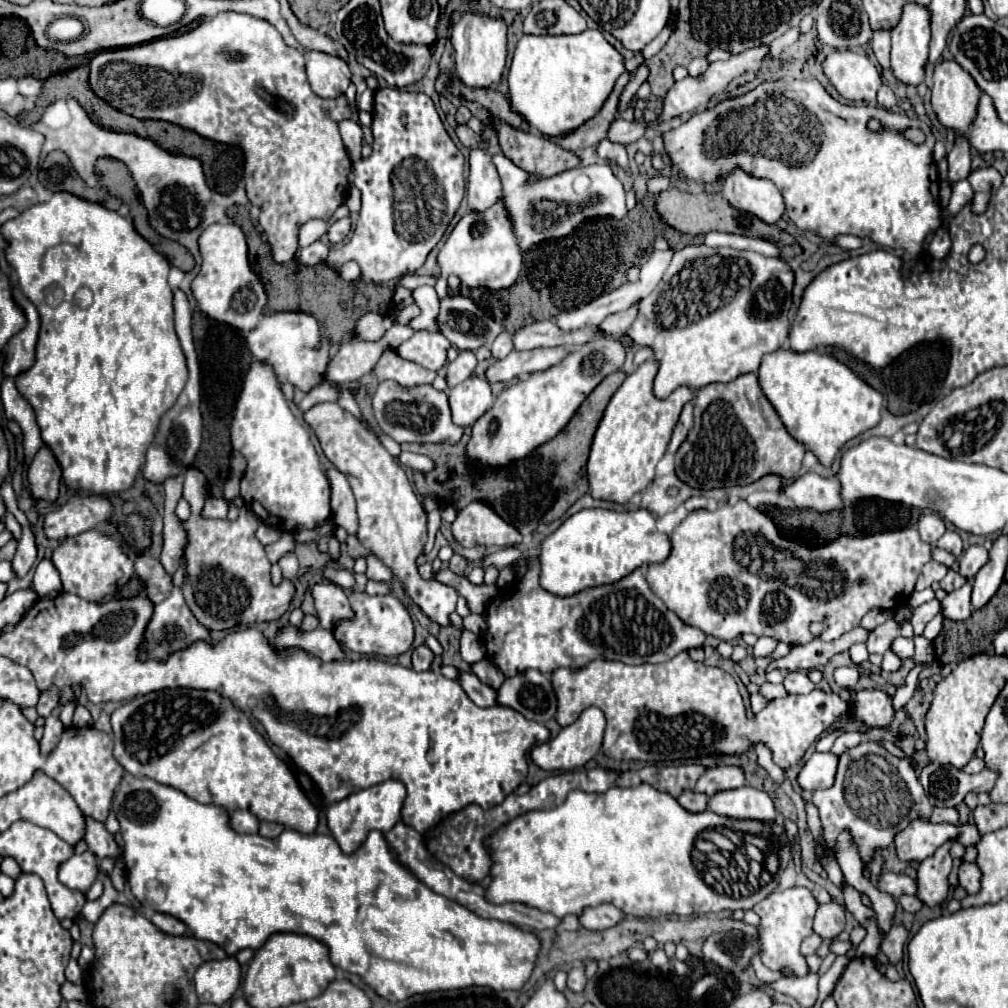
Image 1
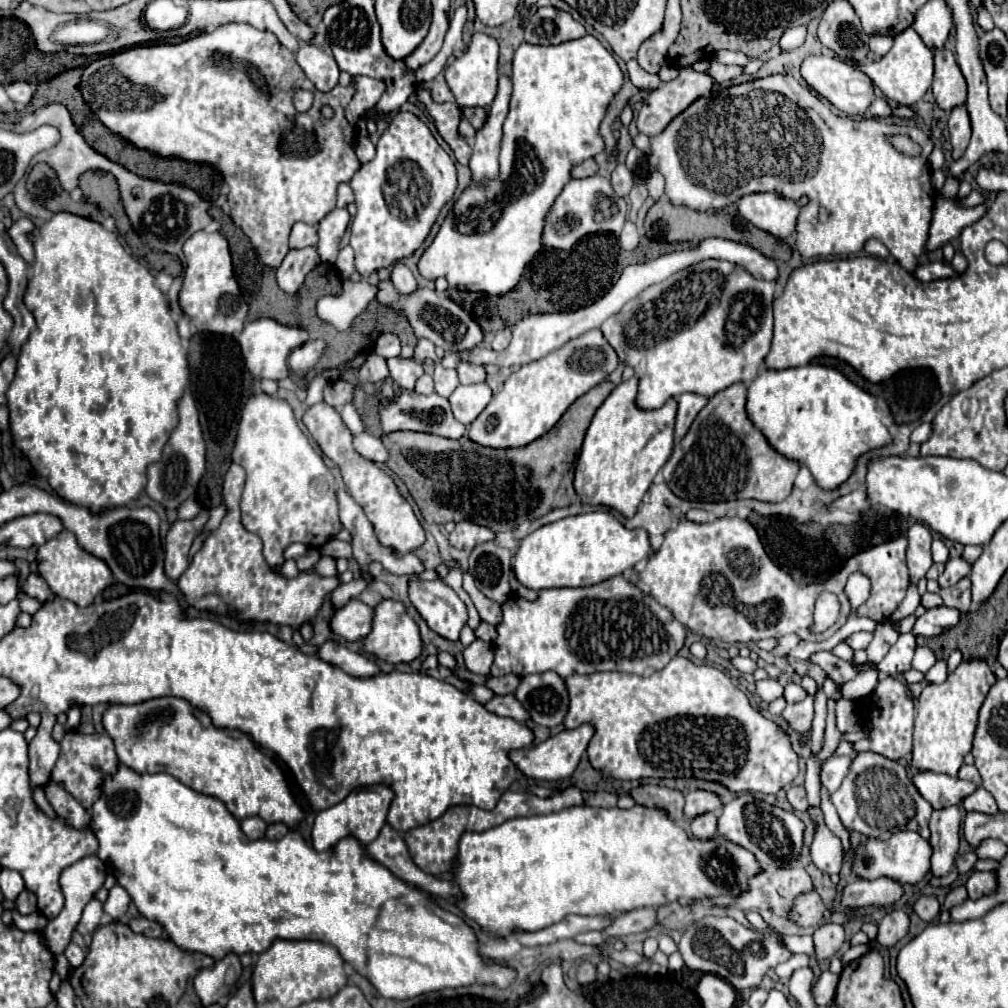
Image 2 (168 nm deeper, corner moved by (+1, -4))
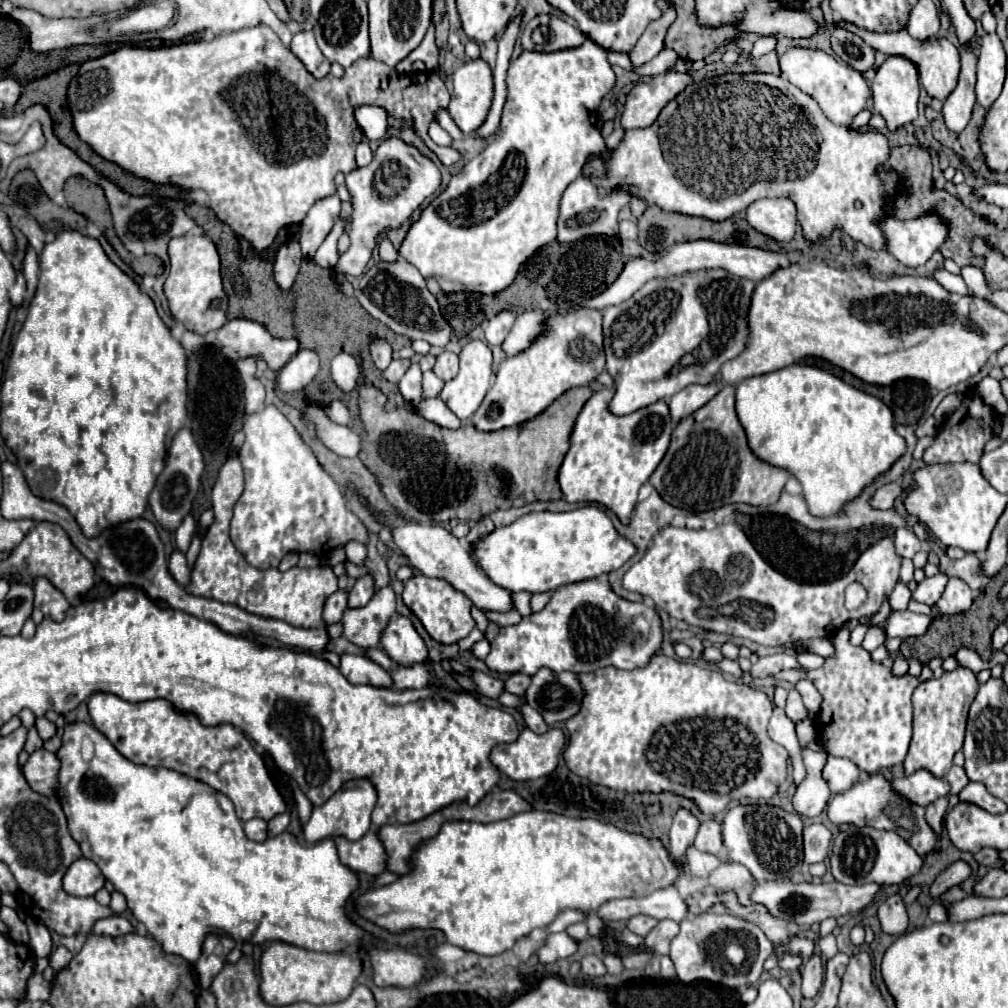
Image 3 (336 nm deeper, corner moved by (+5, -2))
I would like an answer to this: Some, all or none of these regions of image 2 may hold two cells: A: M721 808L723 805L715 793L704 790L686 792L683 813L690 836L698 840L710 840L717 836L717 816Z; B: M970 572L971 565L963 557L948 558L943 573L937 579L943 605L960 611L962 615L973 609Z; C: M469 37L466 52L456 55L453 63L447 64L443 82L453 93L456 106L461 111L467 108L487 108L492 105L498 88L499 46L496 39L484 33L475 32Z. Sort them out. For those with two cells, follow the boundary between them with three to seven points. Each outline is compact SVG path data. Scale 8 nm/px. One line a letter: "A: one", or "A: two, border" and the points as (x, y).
A: two, border (717, 813), (714, 811), (704, 812), (687, 822)
B: two, border (968, 576), (963, 576), (951, 586), (945, 586), (940, 589)
C: one

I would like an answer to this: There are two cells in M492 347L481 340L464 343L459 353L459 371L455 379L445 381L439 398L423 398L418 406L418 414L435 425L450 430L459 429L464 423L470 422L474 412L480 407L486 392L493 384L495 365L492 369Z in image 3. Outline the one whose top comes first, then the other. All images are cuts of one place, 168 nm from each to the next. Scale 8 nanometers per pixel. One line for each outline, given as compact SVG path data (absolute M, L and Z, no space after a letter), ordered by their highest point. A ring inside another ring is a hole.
M474 340L464 343L459 353L459 371L455 379L445 381L445 385L439 398L448 405L448 409L463 423L470 422L474 412L480 407L486 392L493 384L495 365L492 369L492 347L481 340Z
M423 398L417 411L423 419L446 429L456 430L464 425L440 398Z

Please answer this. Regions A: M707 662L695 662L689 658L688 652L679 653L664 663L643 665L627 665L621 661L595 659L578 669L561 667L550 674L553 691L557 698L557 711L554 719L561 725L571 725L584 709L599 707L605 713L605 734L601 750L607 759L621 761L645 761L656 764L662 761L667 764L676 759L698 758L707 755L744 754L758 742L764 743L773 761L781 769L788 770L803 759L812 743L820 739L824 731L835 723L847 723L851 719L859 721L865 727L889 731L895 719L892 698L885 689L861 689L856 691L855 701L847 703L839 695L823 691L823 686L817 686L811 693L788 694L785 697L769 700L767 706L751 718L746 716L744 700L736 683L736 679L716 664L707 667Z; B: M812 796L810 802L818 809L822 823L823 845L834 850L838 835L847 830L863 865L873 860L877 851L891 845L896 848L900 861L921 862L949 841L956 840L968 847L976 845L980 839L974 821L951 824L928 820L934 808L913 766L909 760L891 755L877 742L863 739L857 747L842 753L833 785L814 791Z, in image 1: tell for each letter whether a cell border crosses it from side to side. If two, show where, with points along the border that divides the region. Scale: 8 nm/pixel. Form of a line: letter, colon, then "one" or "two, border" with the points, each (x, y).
A: one
B: two, border (927, 820), (925, 818), (914, 818), (893, 838), (894, 844)

